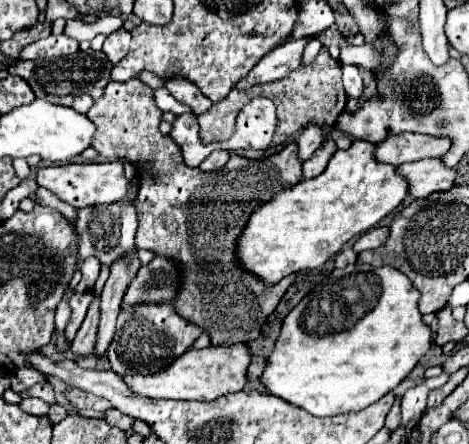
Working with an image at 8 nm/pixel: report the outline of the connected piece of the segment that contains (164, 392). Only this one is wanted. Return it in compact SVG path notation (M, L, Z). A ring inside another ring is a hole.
M232 344L232 346L208 346L204 350L186 350L182 356L178 356L166 370L160 370L158 374L126 374L122 380L126 380L126 386L144 398L152 400L198 400L198 402L212 402L224 394L240 392L248 378L246 368L250 364L250 350L246 344Z

